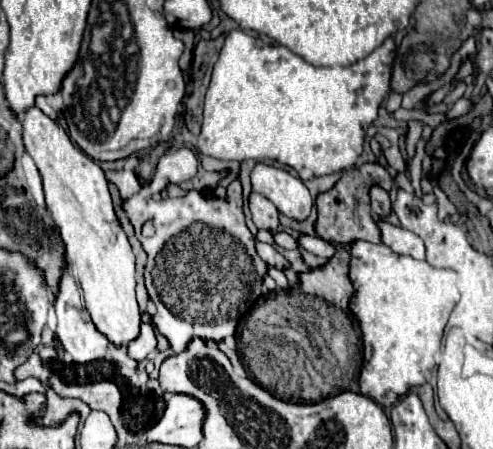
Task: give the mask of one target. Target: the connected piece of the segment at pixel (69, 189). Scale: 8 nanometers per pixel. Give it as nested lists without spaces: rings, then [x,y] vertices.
[[[37,107],[27,111],[21,125],[25,149],[43,177],[47,209],[51,211],[67,249],[71,277],[83,291],[93,325],[115,347],[125,347],[139,337],[141,325],[141,313],[135,301],[135,255],[115,217],[105,173],[91,157],[71,143],[63,127]]]

